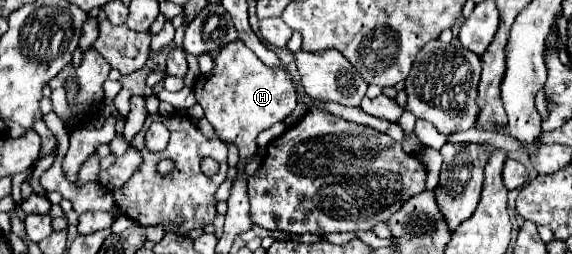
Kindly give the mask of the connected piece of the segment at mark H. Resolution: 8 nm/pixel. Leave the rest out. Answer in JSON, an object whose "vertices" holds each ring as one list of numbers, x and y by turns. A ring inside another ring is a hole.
{"vertices":[[235,40,221,48,215,58,213,70,205,76,199,76,193,92,197,102,205,110,205,118,215,128,217,138,237,144,243,160,255,154,257,134,273,126,275,122,285,120,297,104,291,74,283,68,265,66,241,40]]}

